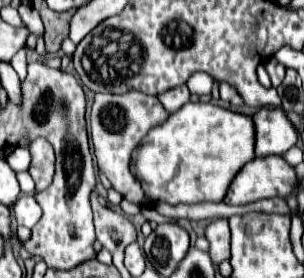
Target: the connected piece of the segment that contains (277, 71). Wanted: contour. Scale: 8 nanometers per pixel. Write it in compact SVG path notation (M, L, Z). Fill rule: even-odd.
M270 57L270 61L266 61L266 71L270 79L272 79L272 87L278 87L284 79L284 73L286 73L286 67L282 63L276 61L276 57Z

